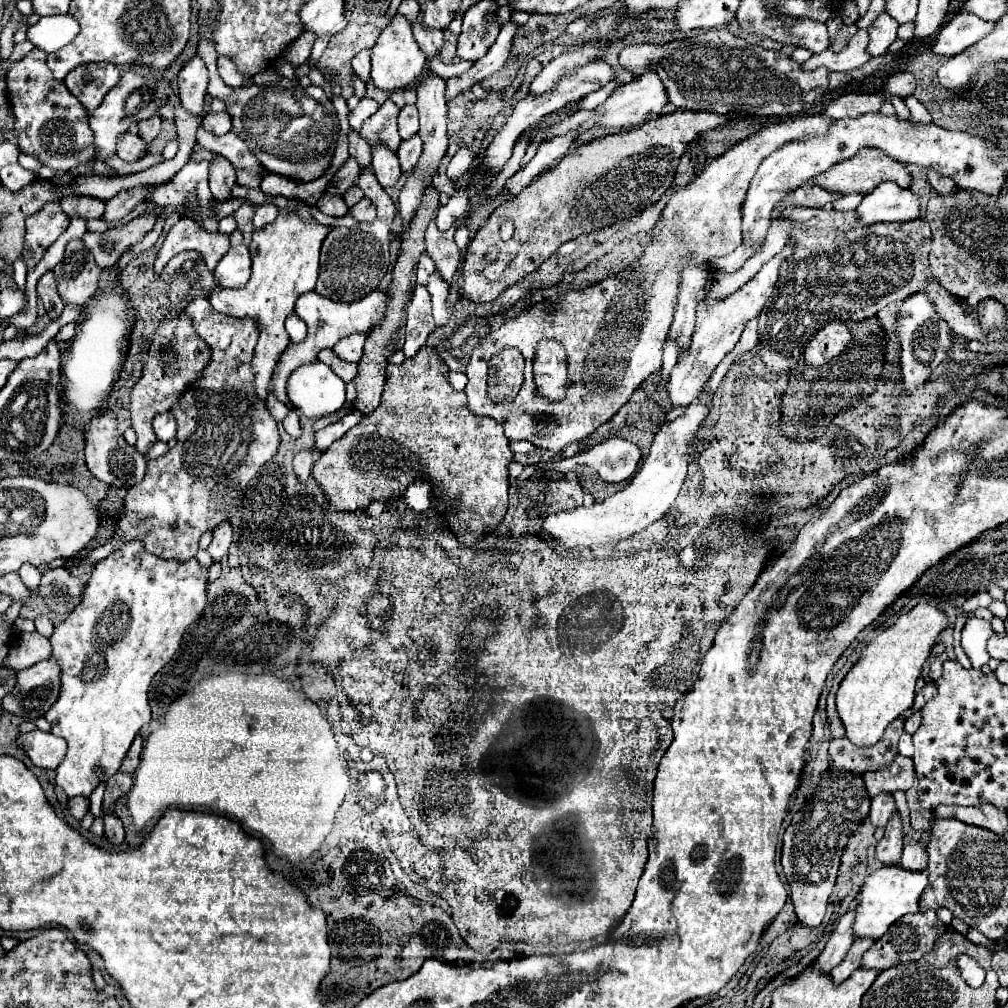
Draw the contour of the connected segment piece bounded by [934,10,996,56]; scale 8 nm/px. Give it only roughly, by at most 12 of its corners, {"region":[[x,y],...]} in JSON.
{"region":[[958,12],[934,52],[954,56],[982,40],[996,22]]}

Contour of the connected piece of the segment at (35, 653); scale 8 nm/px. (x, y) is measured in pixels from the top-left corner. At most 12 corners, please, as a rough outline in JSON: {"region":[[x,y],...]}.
{"region":[[20,634],[8,654],[8,666],[24,670],[52,656],[48,638]]}

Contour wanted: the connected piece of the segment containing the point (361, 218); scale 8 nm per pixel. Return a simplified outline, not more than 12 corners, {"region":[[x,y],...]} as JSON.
{"region":[[368,198],[354,204],[346,216],[358,222],[372,222],[376,208]]}

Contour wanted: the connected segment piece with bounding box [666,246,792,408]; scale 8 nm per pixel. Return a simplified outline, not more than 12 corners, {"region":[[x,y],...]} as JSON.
{"region":[[786,246],[728,298],[696,308],[692,346],[666,386],[688,406],[762,312]]}

